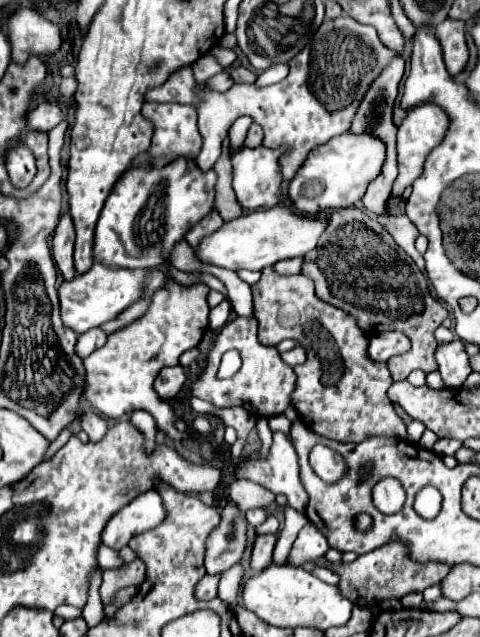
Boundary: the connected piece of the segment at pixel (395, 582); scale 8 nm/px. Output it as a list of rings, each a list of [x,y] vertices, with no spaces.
[[[389,543],[389,545],[383,545],[381,549],[365,553],[357,561],[353,561],[351,565],[349,563],[331,563],[325,557],[319,557],[317,561],[311,561],[311,563],[317,567],[327,567],[333,573],[337,573],[341,593],[345,593],[345,597],[349,597],[349,601],[353,601],[357,607],[367,607],[367,609],[377,607],[383,599],[401,599],[411,592],[421,593],[423,589],[437,585],[445,577],[445,573],[449,573],[449,569],[451,569],[445,563],[435,563],[435,561],[415,563],[415,561],[411,561],[407,557],[405,545],[399,545],[399,543]]]

